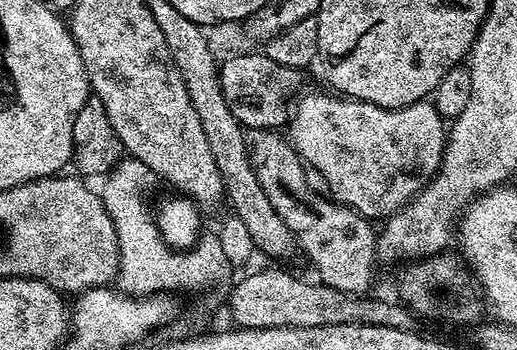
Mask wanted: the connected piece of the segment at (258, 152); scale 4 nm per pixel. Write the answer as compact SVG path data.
M277 132L261 133L265 134L257 134L254 138L252 135L251 138L253 171L263 186L263 192L267 192L267 200L271 200L283 224L287 224L287 228L293 231L300 253L305 253L313 261L317 278L331 289L364 295L368 291L365 289L373 282L373 269L379 266L378 231L374 223L324 193L313 194L309 187L307 167L288 137L281 135L280 138Z

